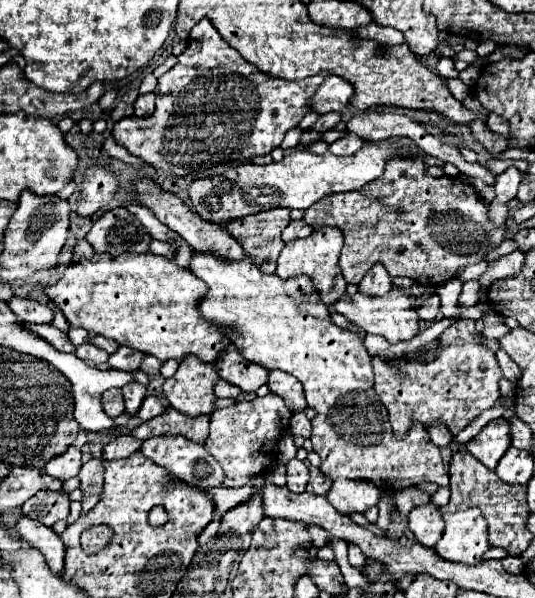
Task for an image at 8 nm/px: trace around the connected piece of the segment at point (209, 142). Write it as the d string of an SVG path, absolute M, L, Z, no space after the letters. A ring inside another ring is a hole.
M202 19L192 27L188 47L182 55L178 55L178 63L158 79L156 111L146 119L132 115L116 121L112 127L112 137L118 145L126 147L132 155L140 157L154 169L162 169L178 177L200 171L214 175L220 171L220 167L226 167L230 163L242 163L250 157L272 153L272 149L282 143L286 131L298 127L302 117L310 113L308 101L328 77L330 75L312 75L310 79L302 81L274 79L242 59L242 55L238 55L238 51L234 51L234 47L230 47L218 35L210 19Z

